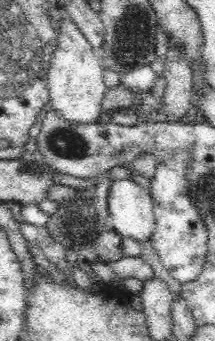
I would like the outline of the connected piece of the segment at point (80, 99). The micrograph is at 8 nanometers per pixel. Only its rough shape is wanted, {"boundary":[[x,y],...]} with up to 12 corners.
{"boundary":[[71,18],[58,30],[49,105],[74,125],[103,112],[102,62]]}

